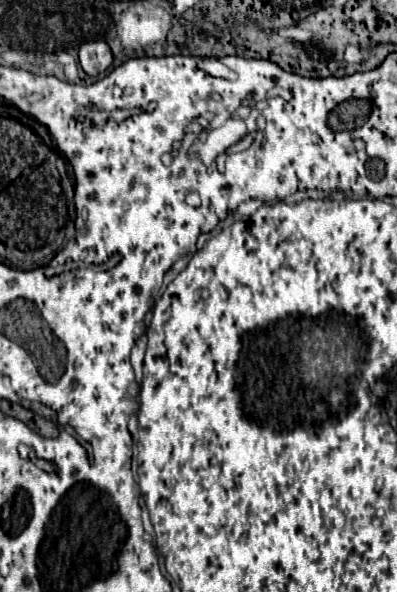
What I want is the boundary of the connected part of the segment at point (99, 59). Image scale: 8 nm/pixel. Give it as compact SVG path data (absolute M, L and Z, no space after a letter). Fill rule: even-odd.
M86 42L80 48L80 64L86 74L98 76L112 64L112 52L106 42Z

